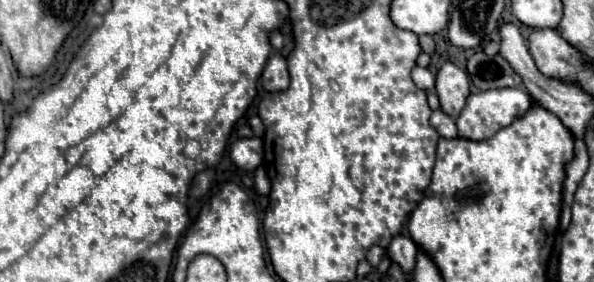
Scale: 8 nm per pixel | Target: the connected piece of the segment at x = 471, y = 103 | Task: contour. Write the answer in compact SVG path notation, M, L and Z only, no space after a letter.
M506 87L504 91L480 91L480 93L472 93L468 97L466 107L462 109L460 117L456 119L458 135L464 137L464 139L472 139L472 141L490 139L502 127L508 127L514 119L524 117L530 107L532 107L530 95L524 89L516 89L516 87L514 89Z

